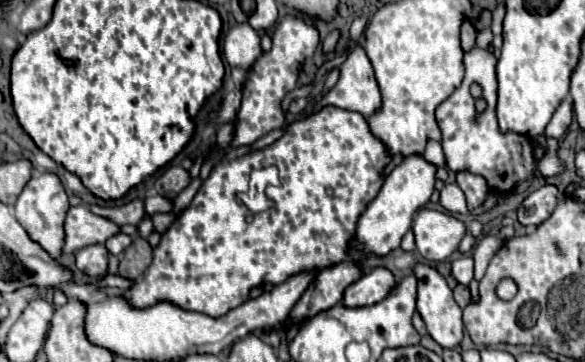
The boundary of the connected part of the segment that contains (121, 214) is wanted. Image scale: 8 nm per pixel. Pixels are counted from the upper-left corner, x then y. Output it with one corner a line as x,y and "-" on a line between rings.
132,200
128,204
122,206
110,206
110,208
102,208
102,206
90,206
90,210
102,218
110,218
112,222
118,222
120,226
124,224
138,224
146,212
144,212
144,204
142,200

